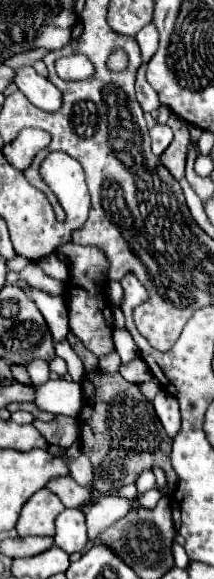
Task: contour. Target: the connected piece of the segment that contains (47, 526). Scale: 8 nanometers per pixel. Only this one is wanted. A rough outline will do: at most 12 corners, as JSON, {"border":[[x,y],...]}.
{"border":[[40,489],[22,507],[18,535],[52,537],[64,505]]}

